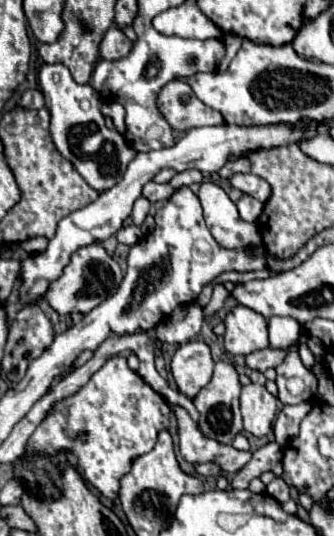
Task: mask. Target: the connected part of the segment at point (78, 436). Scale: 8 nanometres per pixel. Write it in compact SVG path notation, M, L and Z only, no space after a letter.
M111 357L81 391L77 391L69 401L61 401L53 409L53 413L35 429L35 433L29 437L29 449L45 453L67 449L75 453L79 461L77 465L79 469L83 469L85 481L89 481L95 489L99 489L107 499L115 499L119 493L121 479L131 471L133 459L153 449L157 435L169 427L169 417L171 417L169 403L127 367L125 357Z

